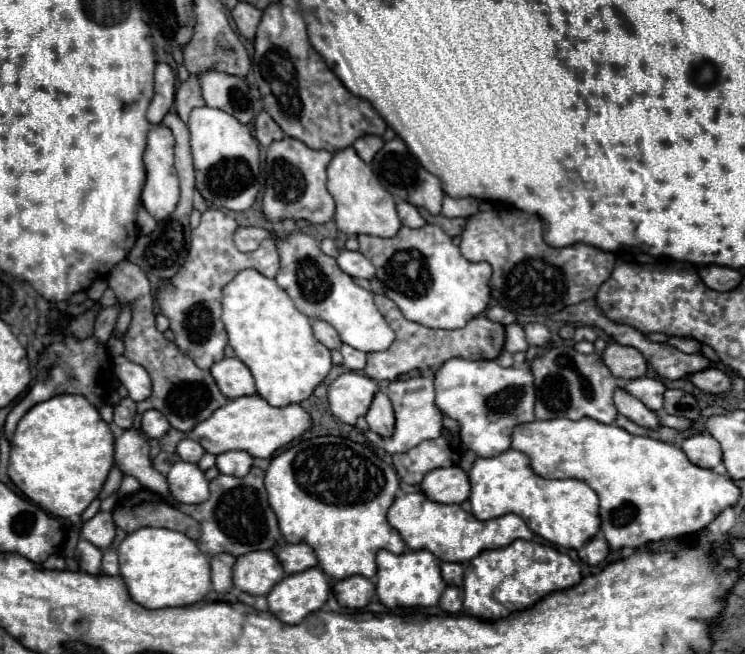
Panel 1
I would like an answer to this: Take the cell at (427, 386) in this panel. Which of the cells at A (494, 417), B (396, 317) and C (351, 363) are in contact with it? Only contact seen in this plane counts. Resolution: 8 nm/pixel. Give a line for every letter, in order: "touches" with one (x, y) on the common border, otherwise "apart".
A: touches (434, 396)
B: touches (406, 375)
C: apart

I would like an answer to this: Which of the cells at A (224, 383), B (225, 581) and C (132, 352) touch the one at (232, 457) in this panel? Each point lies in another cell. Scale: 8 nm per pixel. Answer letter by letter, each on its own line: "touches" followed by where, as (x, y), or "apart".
A: apart
B: apart
C: apart

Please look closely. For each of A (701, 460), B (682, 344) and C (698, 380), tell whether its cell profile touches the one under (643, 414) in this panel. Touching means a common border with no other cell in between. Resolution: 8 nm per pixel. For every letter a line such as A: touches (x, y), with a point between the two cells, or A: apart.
A: apart
B: apart
C: apart

